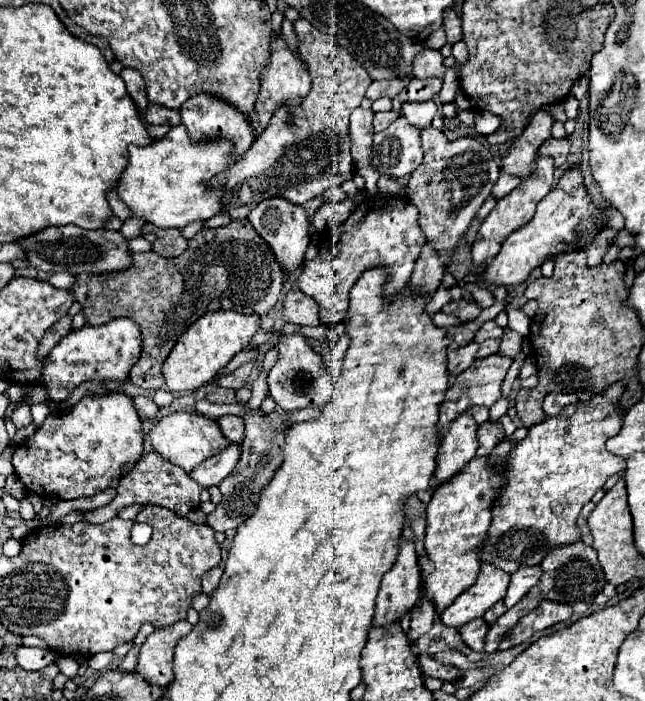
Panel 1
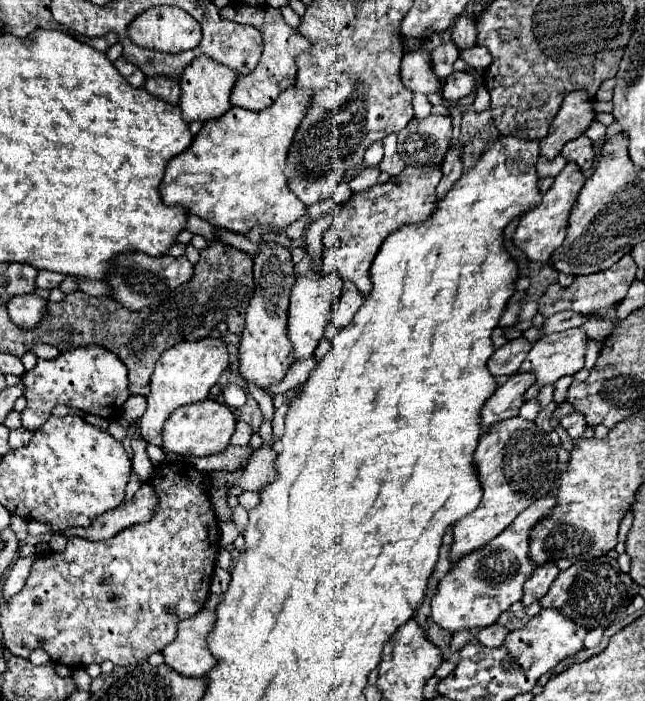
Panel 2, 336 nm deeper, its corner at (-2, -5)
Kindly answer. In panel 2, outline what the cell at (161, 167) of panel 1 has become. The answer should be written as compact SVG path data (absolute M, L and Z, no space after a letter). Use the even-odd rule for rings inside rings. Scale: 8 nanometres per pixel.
M288 87L264 111L254 113L242 107L232 107L218 121L206 123L194 137L192 145L168 161L164 177L160 181L162 201L166 205L182 205L184 209L188 209L188 213L198 215L210 225L242 235L248 233L254 225L270 225L284 229L296 219L300 219L306 213L306 205L302 205L302 201L292 191L288 191L284 177L284 161L290 141L294 139L294 133L302 117L306 115L310 97L312 97L310 91Z

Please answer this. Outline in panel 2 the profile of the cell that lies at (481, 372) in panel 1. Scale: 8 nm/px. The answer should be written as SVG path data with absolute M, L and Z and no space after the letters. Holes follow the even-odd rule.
M566 329L538 339L518 373L534 373L534 385L538 387L552 385L562 375L574 375L584 367L586 339L582 329Z

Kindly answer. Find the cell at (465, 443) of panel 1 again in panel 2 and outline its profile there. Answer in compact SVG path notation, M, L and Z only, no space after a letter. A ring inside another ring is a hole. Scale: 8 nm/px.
M516 373L504 385L500 385L480 409L480 431L488 431L498 421L506 421L518 415L520 405L524 403L524 391L534 383L530 373Z

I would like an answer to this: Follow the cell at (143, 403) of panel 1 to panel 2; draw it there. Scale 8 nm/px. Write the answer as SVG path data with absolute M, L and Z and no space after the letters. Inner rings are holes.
M130 395L128 401L122 407L122 417L128 423L136 423L142 417L144 411L146 411L146 397L142 397L142 395Z

